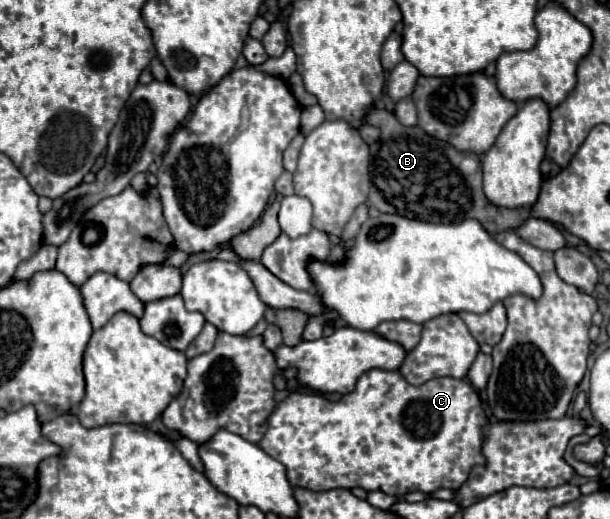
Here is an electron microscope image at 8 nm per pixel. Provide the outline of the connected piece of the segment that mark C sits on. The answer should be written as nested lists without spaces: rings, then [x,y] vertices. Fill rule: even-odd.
[[[370,369],[358,379],[356,389],[336,403],[316,393],[290,393],[268,417],[266,433],[258,445],[286,467],[286,477],[292,487],[310,491],[362,487],[366,491],[382,489],[388,495],[412,491],[432,493],[436,489],[458,489],[468,479],[470,469],[484,463],[480,449],[482,427],[486,423],[488,417],[478,391],[466,379],[440,377],[414,387],[400,371]]]

